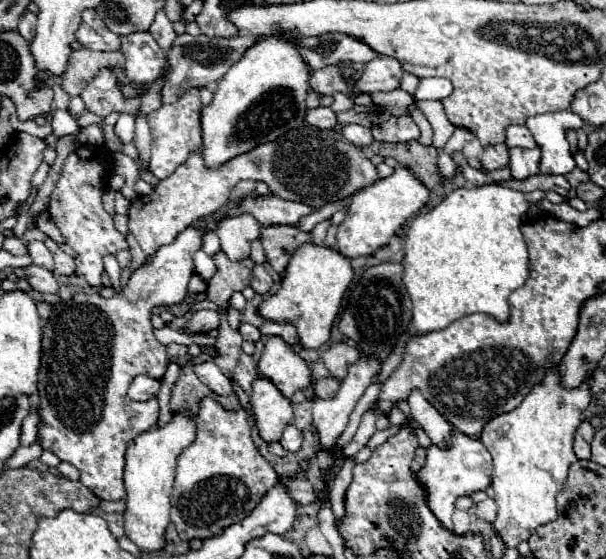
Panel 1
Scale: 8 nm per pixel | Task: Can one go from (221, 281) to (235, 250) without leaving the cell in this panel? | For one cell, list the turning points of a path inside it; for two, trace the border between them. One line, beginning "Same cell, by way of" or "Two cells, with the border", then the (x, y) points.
Two cells, with the border (221, 251), (224, 252), (224, 254), (232, 262), (241, 262), (242, 260), (245, 260), (246, 258), (250, 257)

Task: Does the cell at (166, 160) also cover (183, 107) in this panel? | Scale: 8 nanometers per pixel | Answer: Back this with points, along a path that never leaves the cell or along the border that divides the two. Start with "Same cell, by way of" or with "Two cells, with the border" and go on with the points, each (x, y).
Same cell, by way of (176, 134)

